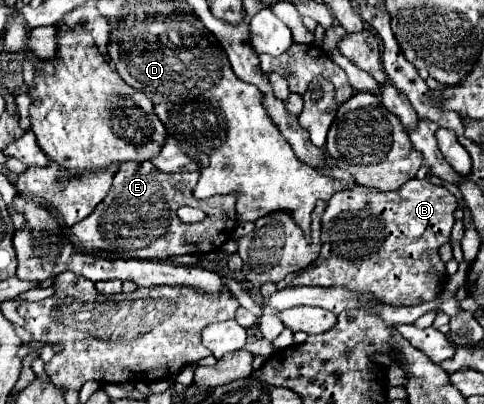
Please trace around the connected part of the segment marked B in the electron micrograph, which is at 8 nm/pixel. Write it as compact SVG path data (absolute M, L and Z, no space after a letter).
M410 179L396 191L376 191L356 185L350 191L338 191L326 205L322 215L322 251L320 257L306 269L286 275L278 289L294 285L318 285L318 287L344 287L358 293L372 293L378 301L402 307L418 305L422 301L434 299L446 279L446 267L440 261L440 245L450 241L450 231L454 225L454 211L458 203L456 197L442 185L434 185L430 179Z

